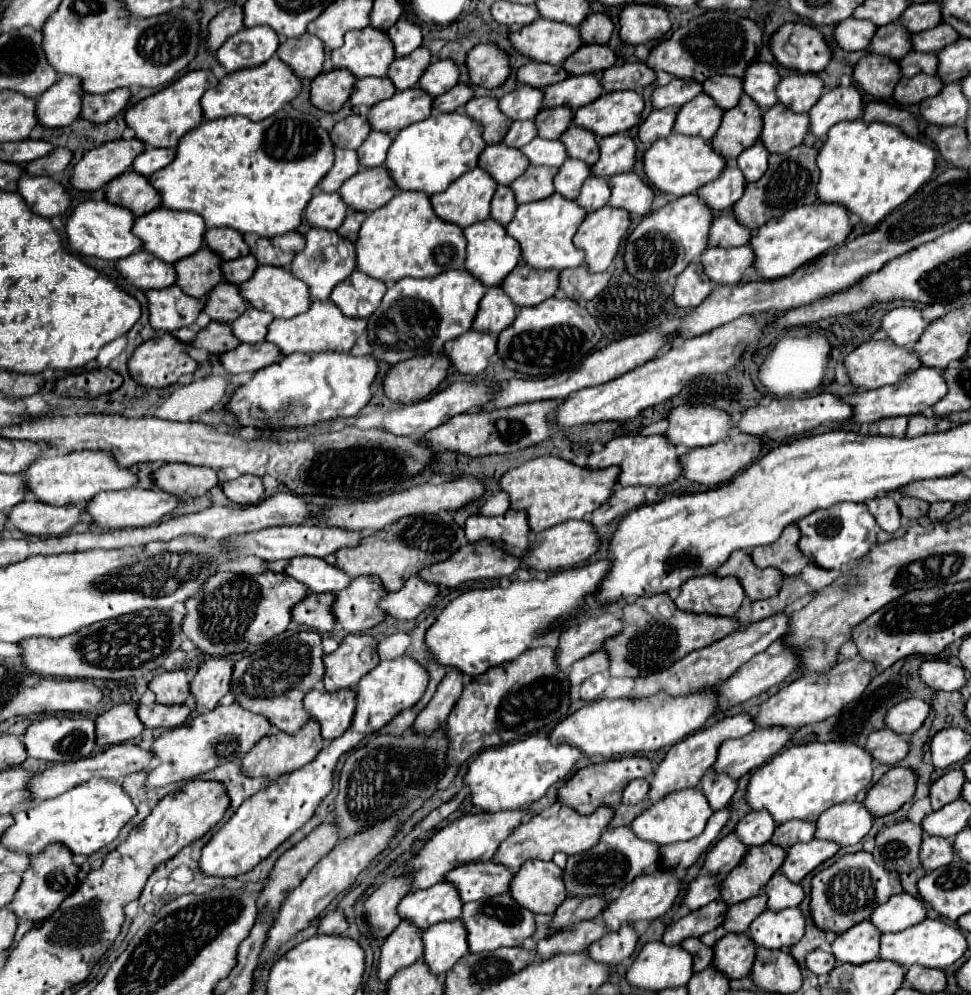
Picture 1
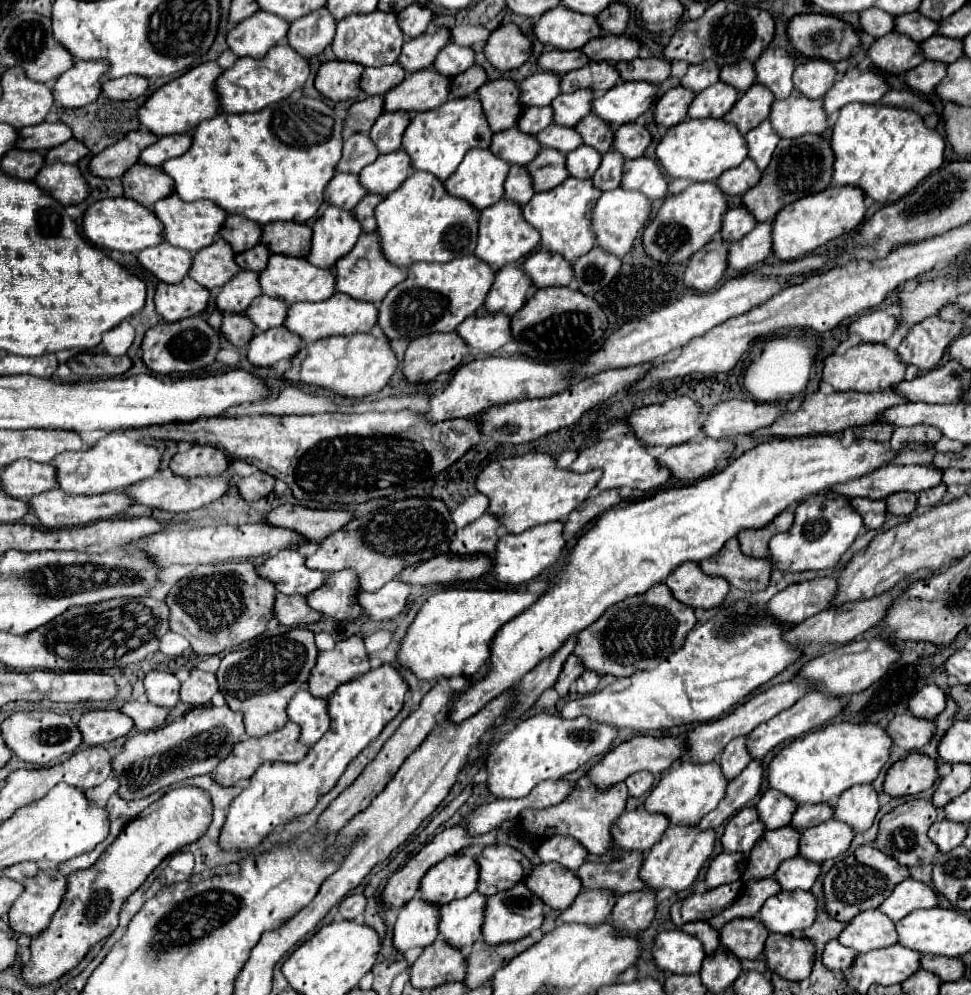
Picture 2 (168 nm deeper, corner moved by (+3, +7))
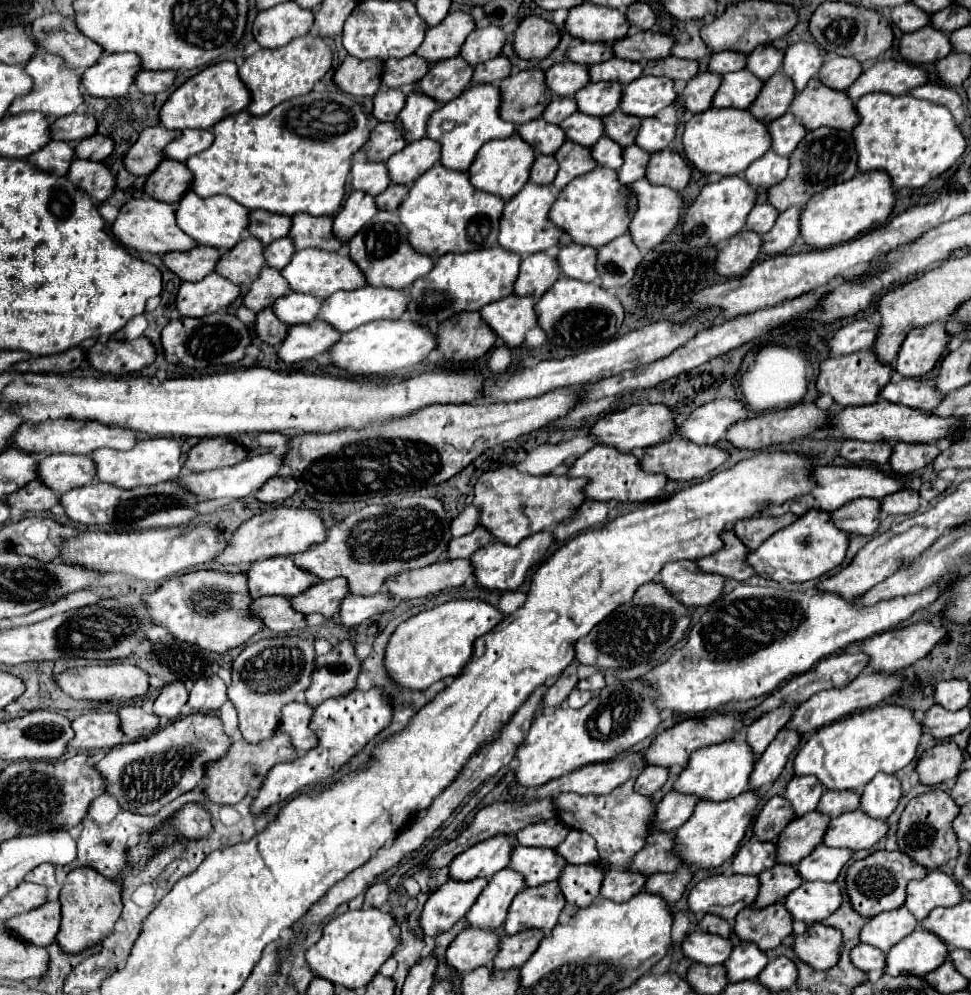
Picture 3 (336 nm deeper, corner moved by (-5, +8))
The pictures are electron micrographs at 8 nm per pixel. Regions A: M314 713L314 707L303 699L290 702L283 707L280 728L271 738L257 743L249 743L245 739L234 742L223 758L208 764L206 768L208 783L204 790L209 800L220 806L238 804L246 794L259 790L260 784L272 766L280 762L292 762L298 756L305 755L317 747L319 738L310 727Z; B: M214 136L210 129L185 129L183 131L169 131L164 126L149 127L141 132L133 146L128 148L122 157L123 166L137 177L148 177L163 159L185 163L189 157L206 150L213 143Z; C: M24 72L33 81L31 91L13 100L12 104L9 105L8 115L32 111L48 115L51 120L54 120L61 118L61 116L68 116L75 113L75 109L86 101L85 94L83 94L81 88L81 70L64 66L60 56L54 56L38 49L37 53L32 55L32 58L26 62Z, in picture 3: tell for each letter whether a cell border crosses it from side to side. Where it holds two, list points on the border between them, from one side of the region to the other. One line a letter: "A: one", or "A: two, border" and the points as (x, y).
A: two, border (280, 728), (288, 734), (292, 745), (299, 755)
B: two, border (182, 131), (178, 137), (173, 139), (162, 150), (164, 158)
C: one

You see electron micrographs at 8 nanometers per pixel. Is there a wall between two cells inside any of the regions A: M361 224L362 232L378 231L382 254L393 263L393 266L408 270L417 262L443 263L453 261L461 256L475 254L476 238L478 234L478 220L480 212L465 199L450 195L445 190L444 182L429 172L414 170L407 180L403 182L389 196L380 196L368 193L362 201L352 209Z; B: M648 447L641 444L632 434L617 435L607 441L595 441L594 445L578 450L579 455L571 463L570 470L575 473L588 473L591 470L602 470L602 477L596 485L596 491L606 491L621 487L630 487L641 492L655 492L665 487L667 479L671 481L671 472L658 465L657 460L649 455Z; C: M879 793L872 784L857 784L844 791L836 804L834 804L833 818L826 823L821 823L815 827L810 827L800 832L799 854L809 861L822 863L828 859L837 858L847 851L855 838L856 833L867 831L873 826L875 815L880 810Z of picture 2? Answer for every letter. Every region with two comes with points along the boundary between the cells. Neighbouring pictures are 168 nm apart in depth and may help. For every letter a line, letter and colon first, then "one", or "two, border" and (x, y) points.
A: two, border (385, 196), (374, 209), (376, 229)
B: one
C: two, border (833, 818), (846, 822), (856, 832)

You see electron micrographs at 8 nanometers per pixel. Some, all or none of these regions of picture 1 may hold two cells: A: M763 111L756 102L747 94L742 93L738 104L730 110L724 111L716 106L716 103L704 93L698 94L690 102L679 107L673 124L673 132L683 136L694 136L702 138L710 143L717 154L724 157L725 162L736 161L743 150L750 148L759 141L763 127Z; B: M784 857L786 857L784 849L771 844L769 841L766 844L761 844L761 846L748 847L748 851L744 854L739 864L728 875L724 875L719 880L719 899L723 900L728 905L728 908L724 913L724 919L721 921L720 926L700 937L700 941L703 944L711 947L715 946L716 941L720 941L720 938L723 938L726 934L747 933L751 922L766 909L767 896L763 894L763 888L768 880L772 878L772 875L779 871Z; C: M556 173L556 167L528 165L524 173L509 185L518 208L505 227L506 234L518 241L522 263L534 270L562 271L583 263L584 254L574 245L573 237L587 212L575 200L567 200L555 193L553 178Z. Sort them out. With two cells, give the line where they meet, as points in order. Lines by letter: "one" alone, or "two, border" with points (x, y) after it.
A: two, border (725, 111), (718, 127), (710, 142)
B: two, border (761, 893), (744, 899), (728, 906)
C: two, border (554, 193), (542, 199), (518, 205)

